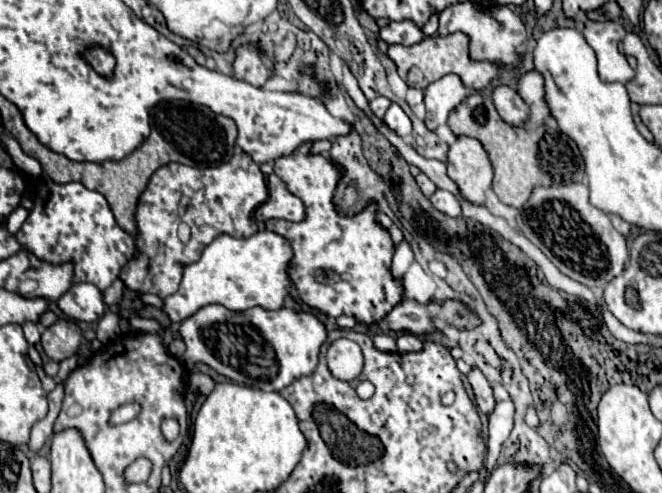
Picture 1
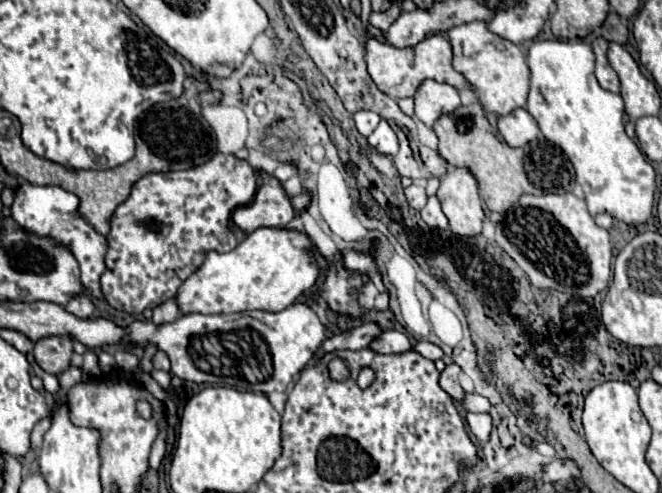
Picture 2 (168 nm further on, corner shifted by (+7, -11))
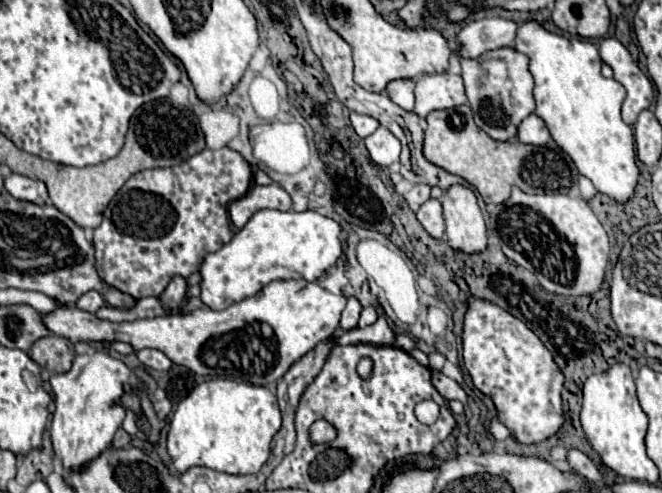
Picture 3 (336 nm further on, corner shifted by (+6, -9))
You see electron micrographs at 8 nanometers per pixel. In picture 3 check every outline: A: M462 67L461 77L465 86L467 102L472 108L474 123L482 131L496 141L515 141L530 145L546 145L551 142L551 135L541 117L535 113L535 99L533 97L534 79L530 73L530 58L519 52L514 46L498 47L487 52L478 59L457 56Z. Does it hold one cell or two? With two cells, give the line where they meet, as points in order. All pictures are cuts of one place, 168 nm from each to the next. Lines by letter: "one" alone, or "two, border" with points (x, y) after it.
A: two, border (534, 112), (526, 116), (516, 127), (516, 139)

